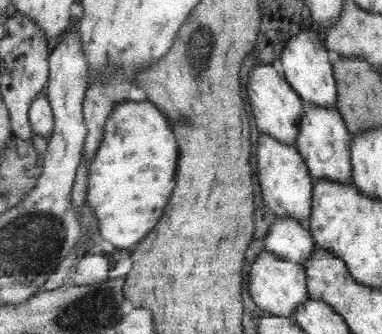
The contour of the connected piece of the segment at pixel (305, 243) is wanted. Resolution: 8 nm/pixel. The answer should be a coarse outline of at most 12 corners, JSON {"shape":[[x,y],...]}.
{"shape":[[277,217],[265,251],[300,266],[316,246],[306,226]]}

